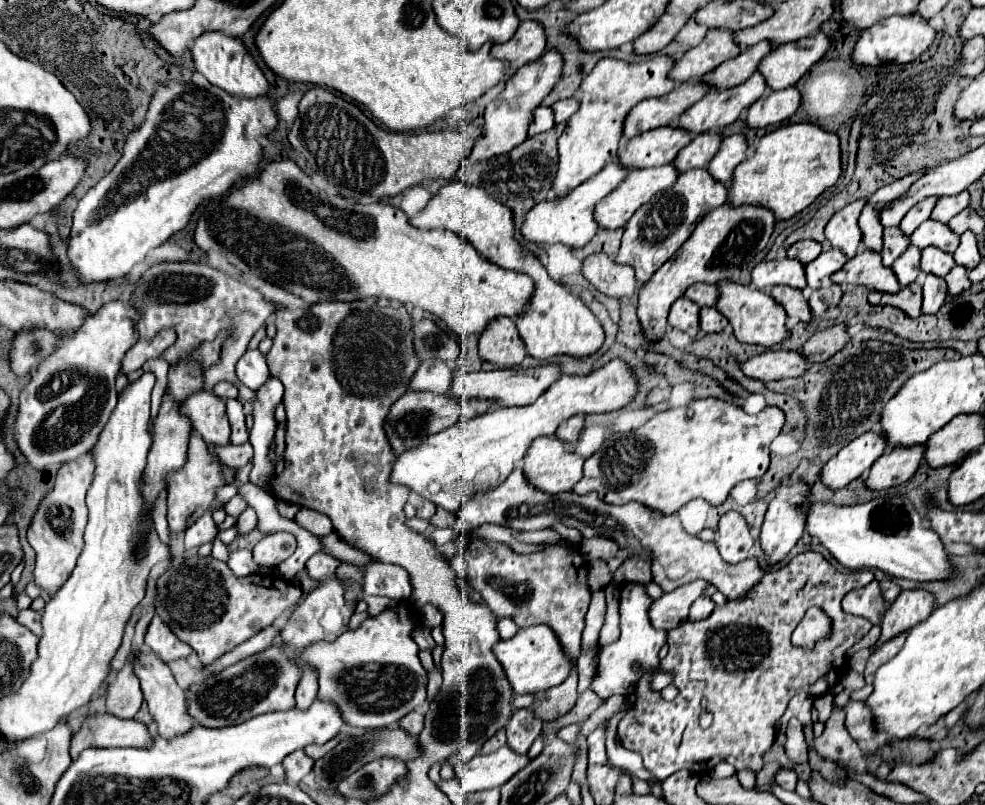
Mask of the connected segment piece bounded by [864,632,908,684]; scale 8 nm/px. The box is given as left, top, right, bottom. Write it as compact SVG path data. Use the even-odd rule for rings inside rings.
M904 632L904 634L900 634L900 636L894 636L892 640L886 640L886 642L884 642L884 644L882 644L882 646L880 646L872 656L870 656L868 666L866 666L866 670L864 670L864 678L866 678L868 684L874 682L876 670L878 670L884 662L888 662L890 658L894 658L894 656L900 652L900 648L904 646L906 634L908 634L908 632Z

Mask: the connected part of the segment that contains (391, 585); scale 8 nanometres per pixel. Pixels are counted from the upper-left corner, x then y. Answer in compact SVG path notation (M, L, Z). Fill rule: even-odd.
M372 560L366 566L362 594L388 596L394 600L404 600L404 598L410 598L410 592L412 592L410 576L398 564L386 564L386 562Z

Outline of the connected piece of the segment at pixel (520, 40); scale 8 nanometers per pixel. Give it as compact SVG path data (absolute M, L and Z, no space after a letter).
M524 20L524 22L520 22L512 40L492 48L492 56L500 58L500 60L508 60L510 70L514 74L526 62L536 60L544 52L544 48L546 48L544 28L540 28L540 24L536 24L536 20Z

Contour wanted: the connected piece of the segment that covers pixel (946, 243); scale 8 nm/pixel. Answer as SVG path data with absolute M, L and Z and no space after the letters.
M930 218L916 228L916 232L910 236L910 240L918 248L926 248L928 244L934 244L946 252L954 252L958 248L960 236L956 232L952 232L946 224L940 224Z

